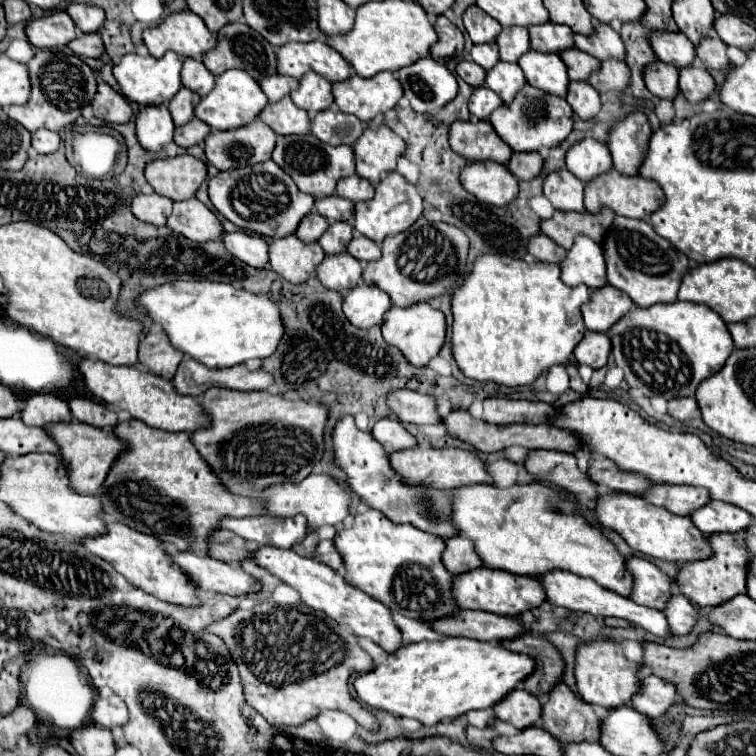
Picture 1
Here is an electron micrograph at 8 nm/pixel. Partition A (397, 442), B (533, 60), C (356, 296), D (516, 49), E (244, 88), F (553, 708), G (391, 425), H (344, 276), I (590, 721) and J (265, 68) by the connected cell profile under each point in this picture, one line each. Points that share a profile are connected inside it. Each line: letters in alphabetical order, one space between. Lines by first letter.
A G
B
C
D
E
F I
H
J

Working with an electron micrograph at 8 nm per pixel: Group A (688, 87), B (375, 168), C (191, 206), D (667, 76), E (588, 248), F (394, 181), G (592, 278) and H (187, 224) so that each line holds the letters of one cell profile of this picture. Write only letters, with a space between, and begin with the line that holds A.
A
B
C H
D
E G
F

